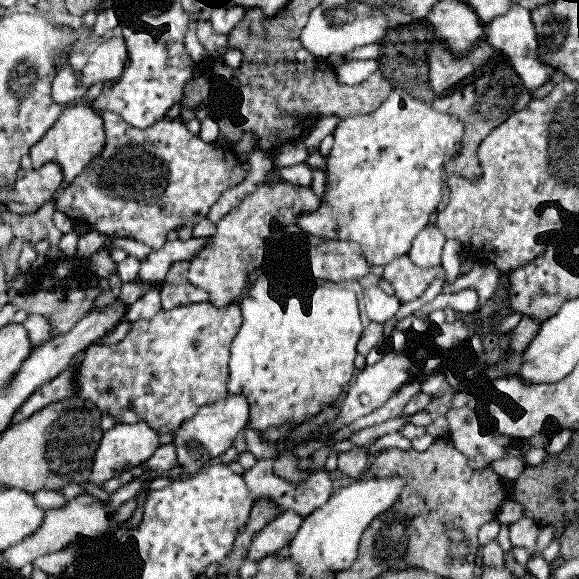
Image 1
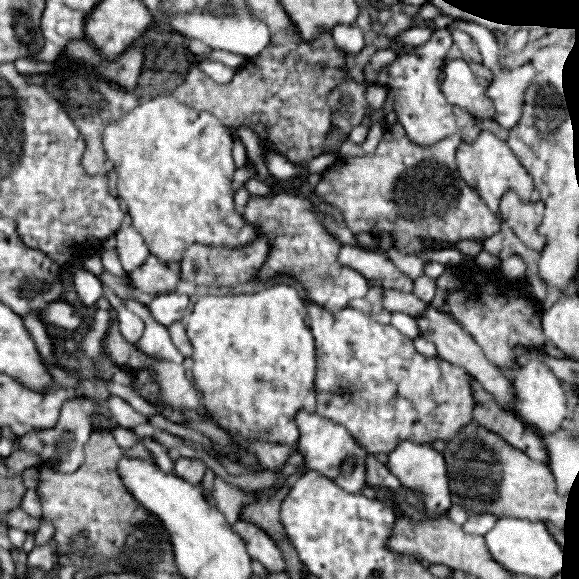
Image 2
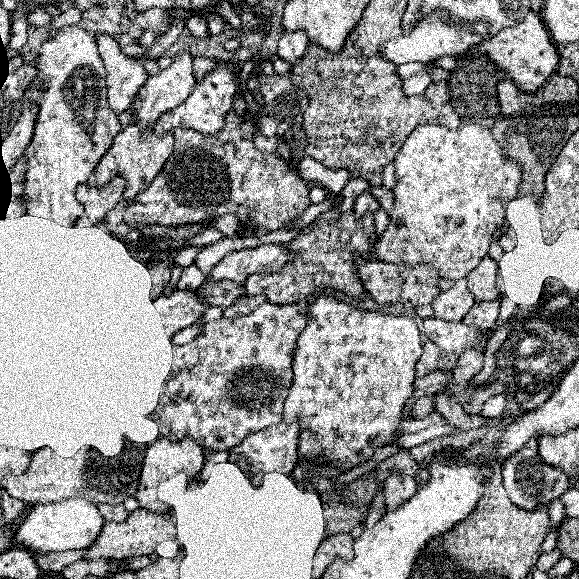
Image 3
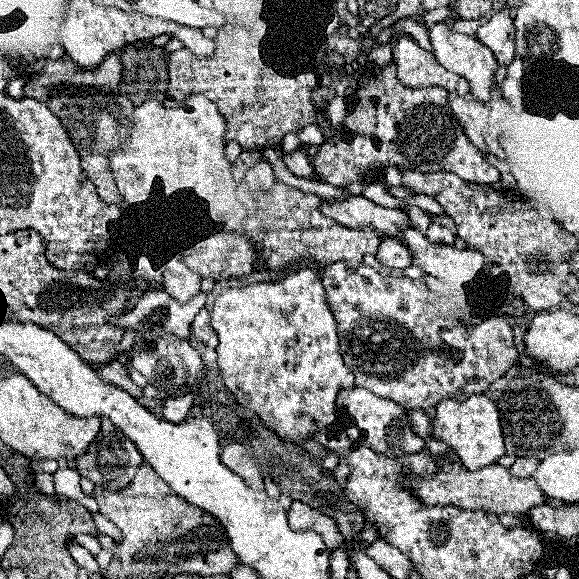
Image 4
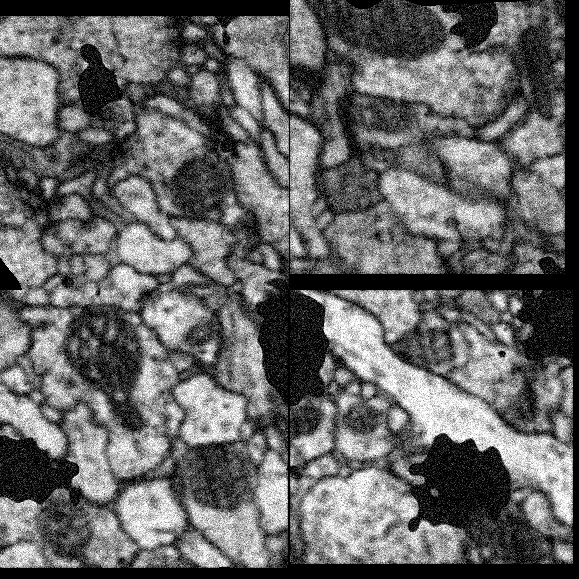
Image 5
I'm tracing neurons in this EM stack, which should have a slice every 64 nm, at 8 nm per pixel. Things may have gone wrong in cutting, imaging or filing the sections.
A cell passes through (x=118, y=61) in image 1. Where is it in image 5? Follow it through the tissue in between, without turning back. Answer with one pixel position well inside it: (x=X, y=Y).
(x=138, y=245)

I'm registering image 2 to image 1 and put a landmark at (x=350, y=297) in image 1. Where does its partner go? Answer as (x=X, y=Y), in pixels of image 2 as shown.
(x=204, y=297)

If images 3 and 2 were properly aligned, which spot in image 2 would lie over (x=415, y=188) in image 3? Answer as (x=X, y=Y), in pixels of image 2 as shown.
(x=208, y=173)

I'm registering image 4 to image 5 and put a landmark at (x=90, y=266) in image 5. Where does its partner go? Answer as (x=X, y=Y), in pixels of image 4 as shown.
(x=473, y=7)

